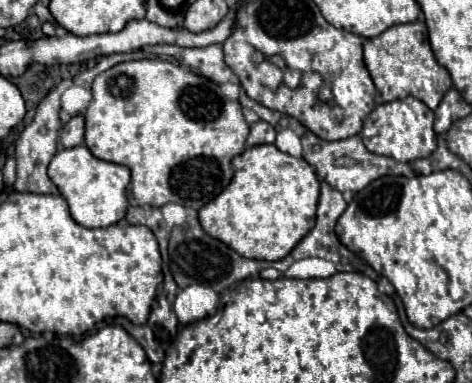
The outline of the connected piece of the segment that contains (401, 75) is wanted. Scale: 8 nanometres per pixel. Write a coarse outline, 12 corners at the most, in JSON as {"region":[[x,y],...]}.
{"region":[[422,20],[364,40],[382,102],[452,88]]}

